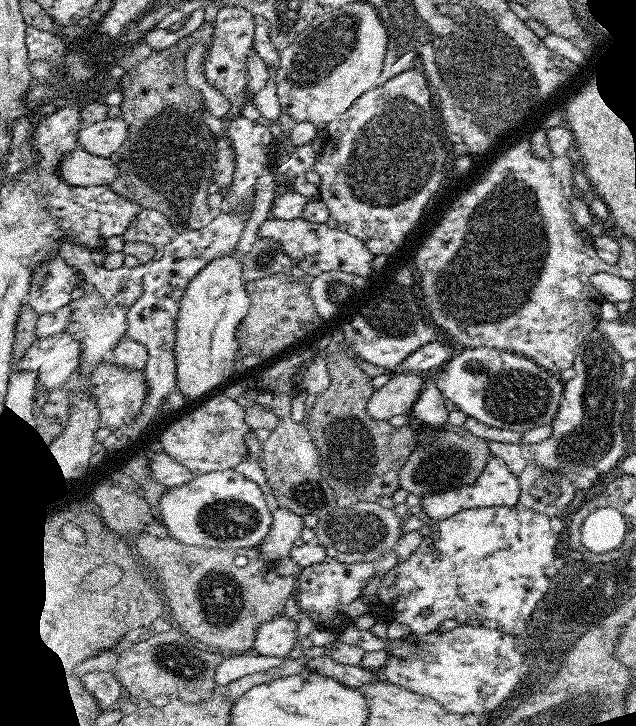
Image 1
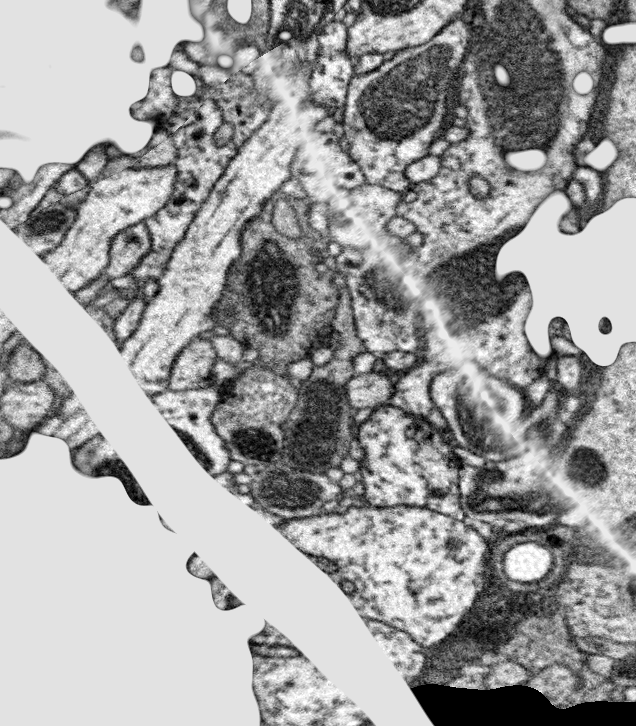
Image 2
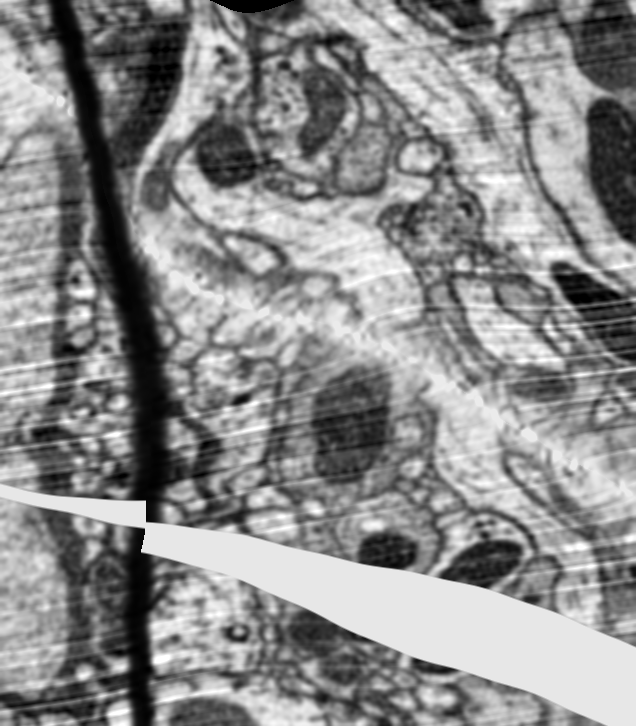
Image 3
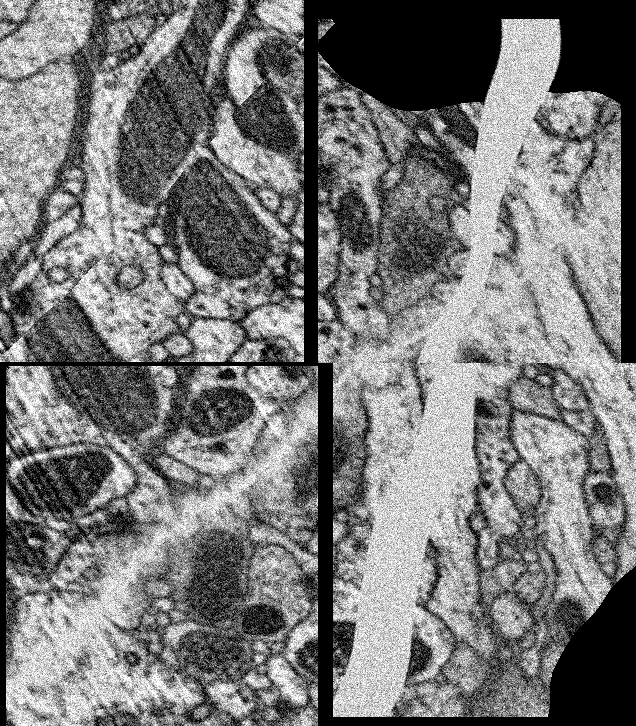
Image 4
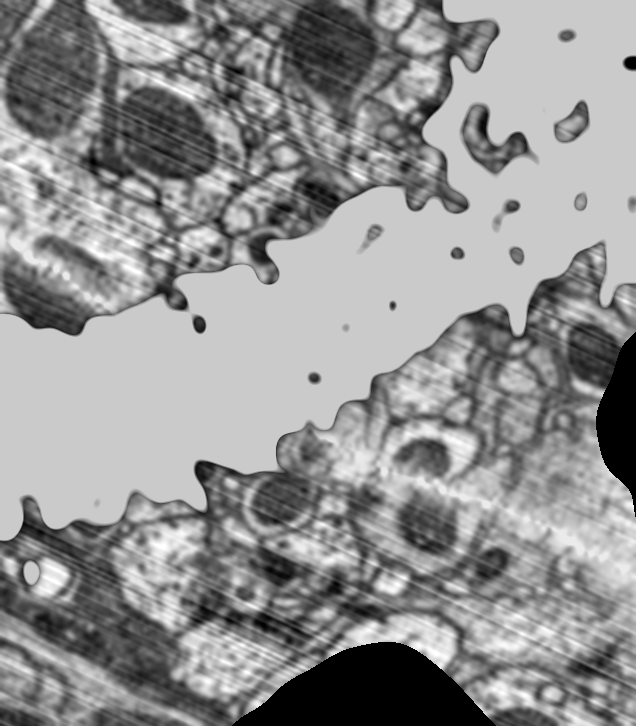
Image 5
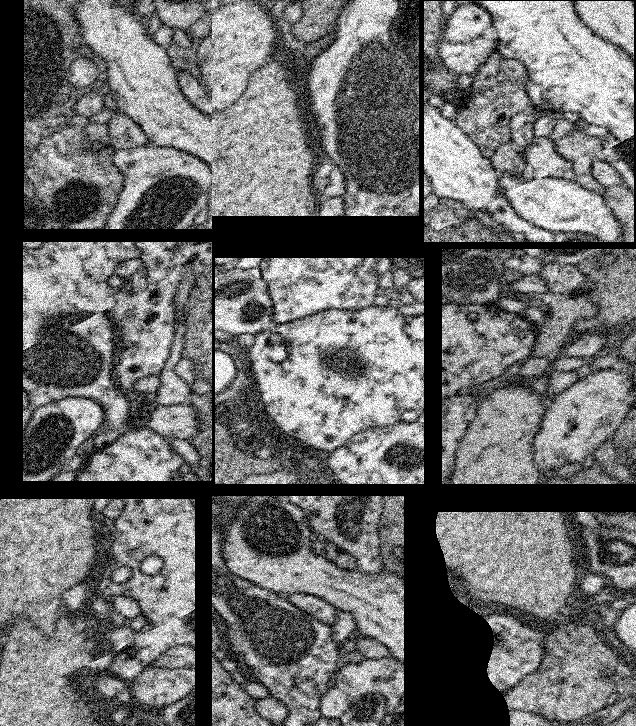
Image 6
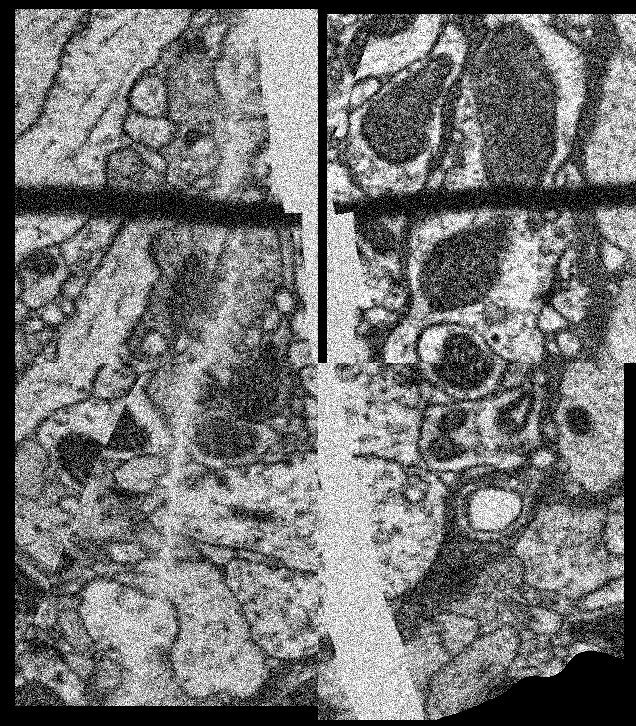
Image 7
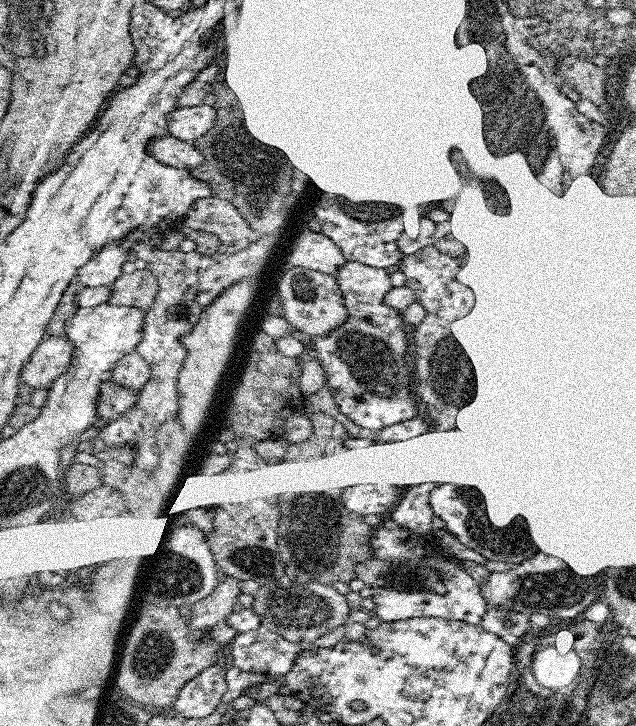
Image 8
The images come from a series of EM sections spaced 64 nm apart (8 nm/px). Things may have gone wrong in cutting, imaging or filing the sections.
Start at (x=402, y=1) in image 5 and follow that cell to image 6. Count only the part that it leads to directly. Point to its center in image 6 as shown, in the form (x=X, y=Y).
(x=467, y=22)

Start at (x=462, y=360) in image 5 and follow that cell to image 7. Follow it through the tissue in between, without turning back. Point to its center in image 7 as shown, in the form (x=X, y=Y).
(x=118, y=379)

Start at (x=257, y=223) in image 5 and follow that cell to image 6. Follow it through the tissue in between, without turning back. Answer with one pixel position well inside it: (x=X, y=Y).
(x=384, y=676)

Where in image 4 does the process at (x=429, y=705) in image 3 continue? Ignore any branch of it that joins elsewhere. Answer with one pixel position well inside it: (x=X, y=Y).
(x=292, y=689)

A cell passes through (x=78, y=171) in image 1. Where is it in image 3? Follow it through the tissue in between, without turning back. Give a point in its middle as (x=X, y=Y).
(x=217, y=172)

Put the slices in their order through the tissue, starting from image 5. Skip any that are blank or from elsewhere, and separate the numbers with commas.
5, 1, 8, 4, 2, 7, 6, 3

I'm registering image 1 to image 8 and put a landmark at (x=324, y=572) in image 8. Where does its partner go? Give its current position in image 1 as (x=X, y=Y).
(x=364, y=490)

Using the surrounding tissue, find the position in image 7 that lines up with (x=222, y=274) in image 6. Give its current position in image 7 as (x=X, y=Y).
(x=464, y=405)

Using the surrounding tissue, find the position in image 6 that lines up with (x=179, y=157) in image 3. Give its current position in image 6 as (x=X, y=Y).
(x=232, y=545)

